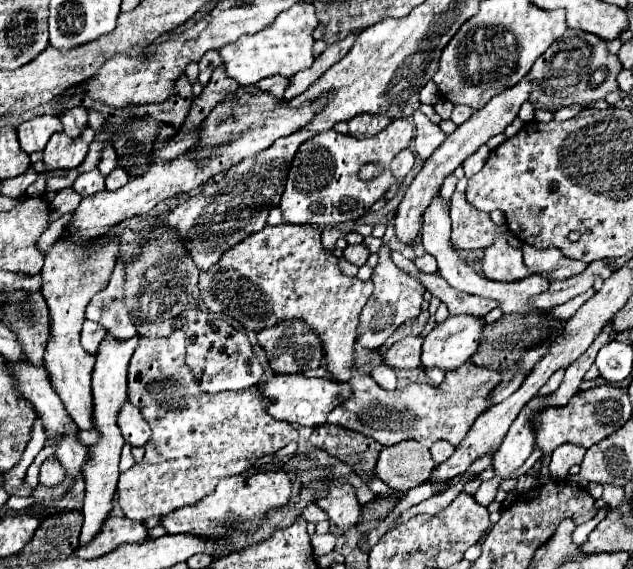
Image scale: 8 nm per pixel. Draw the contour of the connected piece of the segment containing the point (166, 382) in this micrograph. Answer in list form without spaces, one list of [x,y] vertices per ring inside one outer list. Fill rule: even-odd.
[[[176,330],[168,338],[142,338],[128,366],[128,400],[140,408],[142,416],[152,428],[152,438],[144,446],[144,460],[120,474],[118,482],[118,504],[130,520],[148,520],[150,516],[168,514],[170,510],[196,504],[214,492],[222,478],[240,474],[260,456],[274,454],[286,444],[298,440],[298,430],[292,424],[274,420],[270,414],[266,414],[258,386],[238,392],[202,394],[202,390],[198,390],[198,382],[194,382],[194,374],[186,370],[184,340],[182,330]]]

